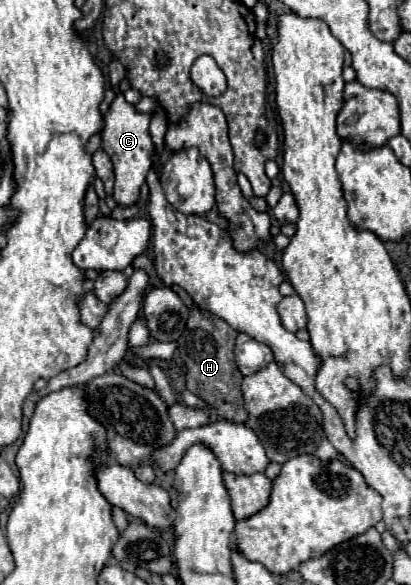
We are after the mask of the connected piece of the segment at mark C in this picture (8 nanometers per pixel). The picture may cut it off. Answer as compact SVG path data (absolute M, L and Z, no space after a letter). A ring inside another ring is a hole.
M119 92L111 102L105 114L105 128L101 134L101 150L109 154L115 172L115 190L113 198L119 206L135 204L139 198L139 188L145 184L145 176L151 170L151 156L153 156L153 140L149 134L151 114L141 114L133 104L129 104L123 94Z

